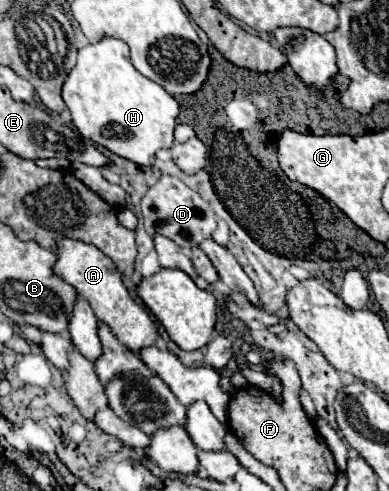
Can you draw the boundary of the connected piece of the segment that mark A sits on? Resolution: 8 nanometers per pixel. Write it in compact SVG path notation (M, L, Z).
M72 238L58 240L56 242L56 262L54 262L52 270L56 276L66 280L70 286L76 288L76 292L80 296L84 296L88 300L96 318L100 322L108 324L112 334L132 352L138 352L140 348L156 342L158 330L156 330L152 316L148 314L144 304L124 288L122 274L116 270L114 262L108 256L104 256L104 254L100 254L100 250L96 250L96 246L88 246L86 242L72 240Z

